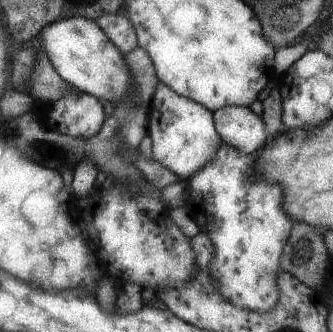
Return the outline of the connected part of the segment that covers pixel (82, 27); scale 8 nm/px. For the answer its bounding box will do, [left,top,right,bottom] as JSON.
[40,16,135,103]

